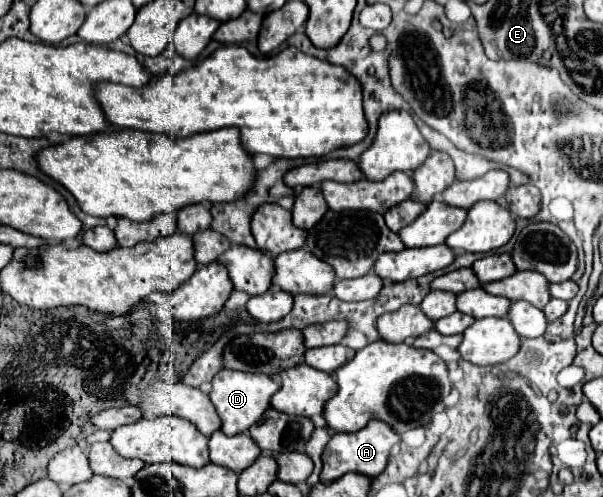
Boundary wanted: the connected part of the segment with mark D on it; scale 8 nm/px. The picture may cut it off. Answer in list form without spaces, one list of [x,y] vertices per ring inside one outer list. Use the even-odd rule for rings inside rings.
[[[220,370],[212,378],[212,392],[210,400],[222,420],[220,430],[226,436],[240,434],[248,430],[252,424],[256,424],[266,408],[270,406],[270,396],[278,390],[278,382],[266,374],[252,374],[252,372],[236,372],[236,370]]]

